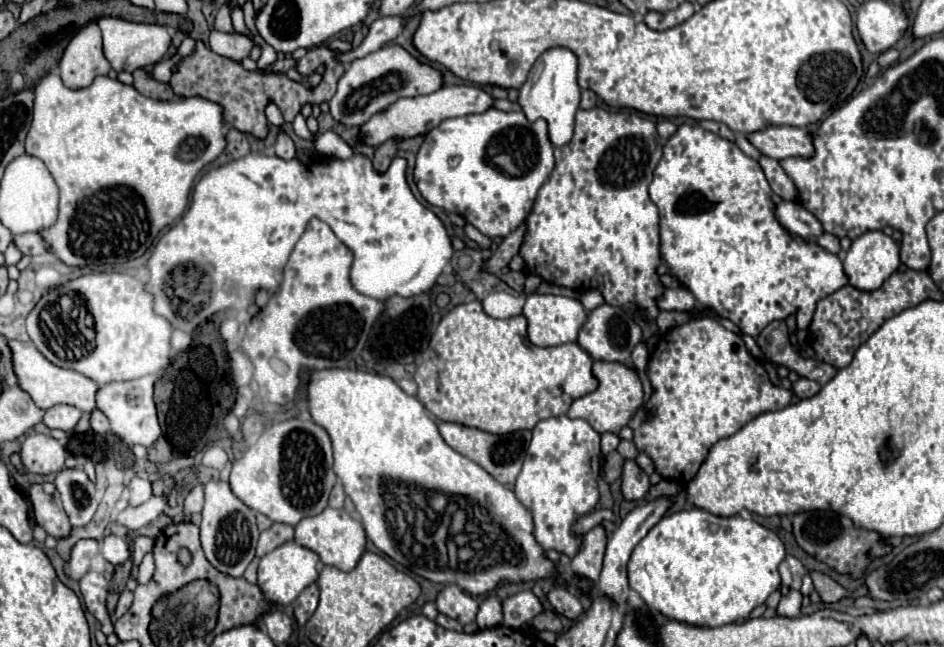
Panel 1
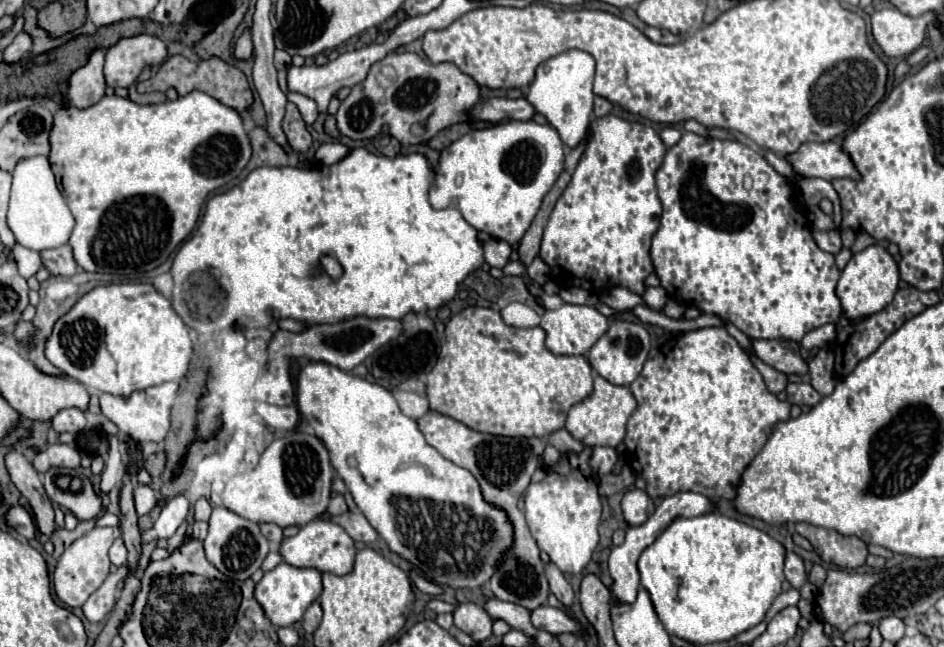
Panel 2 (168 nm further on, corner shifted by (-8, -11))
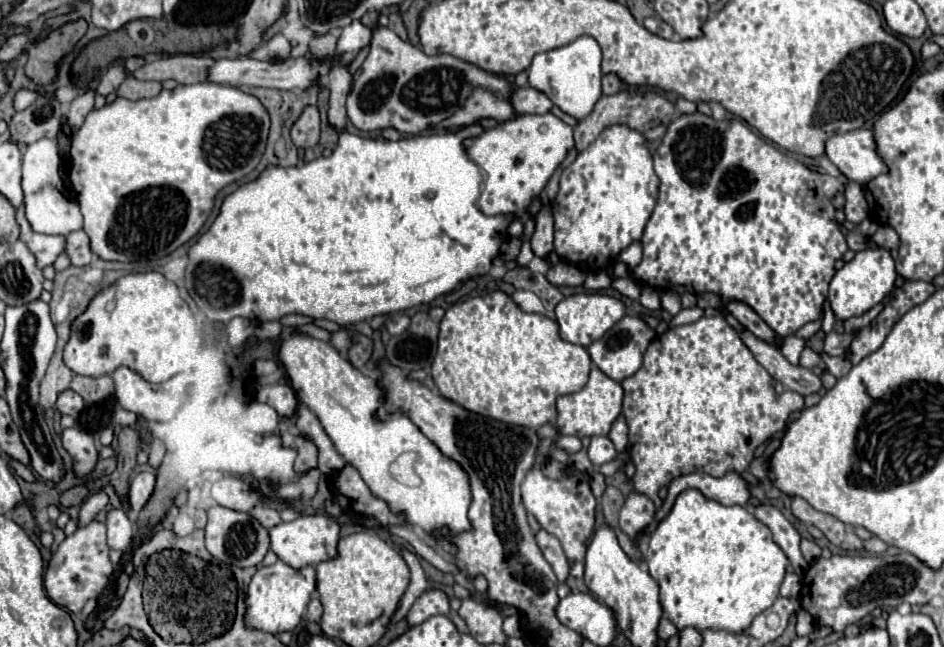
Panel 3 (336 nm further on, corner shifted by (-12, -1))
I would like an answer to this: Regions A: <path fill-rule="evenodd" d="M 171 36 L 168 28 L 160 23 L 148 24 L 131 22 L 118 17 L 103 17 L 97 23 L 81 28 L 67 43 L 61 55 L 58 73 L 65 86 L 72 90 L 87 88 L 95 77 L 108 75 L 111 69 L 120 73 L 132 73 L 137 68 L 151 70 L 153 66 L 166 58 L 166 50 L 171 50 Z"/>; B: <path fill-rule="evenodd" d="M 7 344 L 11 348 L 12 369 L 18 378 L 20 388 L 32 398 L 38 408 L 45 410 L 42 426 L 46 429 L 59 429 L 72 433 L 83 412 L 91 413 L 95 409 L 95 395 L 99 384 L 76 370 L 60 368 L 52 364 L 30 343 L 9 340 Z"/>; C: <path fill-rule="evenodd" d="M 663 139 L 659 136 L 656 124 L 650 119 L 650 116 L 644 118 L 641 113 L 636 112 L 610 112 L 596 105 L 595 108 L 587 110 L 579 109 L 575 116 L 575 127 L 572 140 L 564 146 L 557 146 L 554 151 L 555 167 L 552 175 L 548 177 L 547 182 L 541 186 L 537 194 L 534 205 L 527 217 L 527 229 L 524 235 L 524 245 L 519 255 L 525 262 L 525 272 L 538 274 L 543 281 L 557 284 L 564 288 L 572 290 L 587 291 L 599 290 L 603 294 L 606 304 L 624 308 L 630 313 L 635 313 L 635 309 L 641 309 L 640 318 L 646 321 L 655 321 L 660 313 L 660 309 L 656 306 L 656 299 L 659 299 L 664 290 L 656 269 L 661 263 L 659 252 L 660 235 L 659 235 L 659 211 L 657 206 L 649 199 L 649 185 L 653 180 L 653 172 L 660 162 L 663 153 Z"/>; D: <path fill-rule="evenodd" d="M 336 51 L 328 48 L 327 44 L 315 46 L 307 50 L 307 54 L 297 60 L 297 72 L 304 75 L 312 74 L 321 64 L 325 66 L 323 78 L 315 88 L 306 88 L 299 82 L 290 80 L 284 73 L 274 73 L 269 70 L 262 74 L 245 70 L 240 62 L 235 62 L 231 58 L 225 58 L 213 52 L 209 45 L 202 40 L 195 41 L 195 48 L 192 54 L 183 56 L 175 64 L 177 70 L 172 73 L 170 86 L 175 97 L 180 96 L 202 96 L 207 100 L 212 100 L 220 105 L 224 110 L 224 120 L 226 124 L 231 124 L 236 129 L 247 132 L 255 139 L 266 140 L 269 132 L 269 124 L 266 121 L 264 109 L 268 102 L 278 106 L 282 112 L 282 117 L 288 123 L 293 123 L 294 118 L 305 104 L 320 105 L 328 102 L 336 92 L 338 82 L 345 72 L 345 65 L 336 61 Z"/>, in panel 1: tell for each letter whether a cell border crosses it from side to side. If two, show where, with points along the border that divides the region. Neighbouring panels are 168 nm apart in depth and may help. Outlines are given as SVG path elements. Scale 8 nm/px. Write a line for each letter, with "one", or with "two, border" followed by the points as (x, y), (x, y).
A: two, border (97, 23), (96, 25), (101, 32), (103, 55), (111, 68)
B: two, border (45, 411), (52, 405), (59, 403), (74, 405), (83, 411)
C: one
D: one

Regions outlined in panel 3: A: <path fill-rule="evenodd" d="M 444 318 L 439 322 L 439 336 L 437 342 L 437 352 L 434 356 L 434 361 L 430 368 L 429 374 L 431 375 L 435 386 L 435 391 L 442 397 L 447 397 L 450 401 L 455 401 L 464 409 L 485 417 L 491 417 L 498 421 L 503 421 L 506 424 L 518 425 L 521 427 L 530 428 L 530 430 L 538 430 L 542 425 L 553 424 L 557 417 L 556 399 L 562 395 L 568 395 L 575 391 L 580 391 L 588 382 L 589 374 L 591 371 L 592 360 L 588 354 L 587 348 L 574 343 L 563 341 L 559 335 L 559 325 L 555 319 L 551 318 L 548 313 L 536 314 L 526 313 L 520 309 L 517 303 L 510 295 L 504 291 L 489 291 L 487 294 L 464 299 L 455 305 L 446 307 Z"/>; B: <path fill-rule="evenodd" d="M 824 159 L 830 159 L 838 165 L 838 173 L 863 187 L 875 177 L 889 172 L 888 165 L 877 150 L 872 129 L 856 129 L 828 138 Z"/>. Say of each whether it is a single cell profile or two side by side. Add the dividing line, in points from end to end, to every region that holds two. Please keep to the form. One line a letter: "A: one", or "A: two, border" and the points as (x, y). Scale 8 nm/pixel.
A: one
B: one

